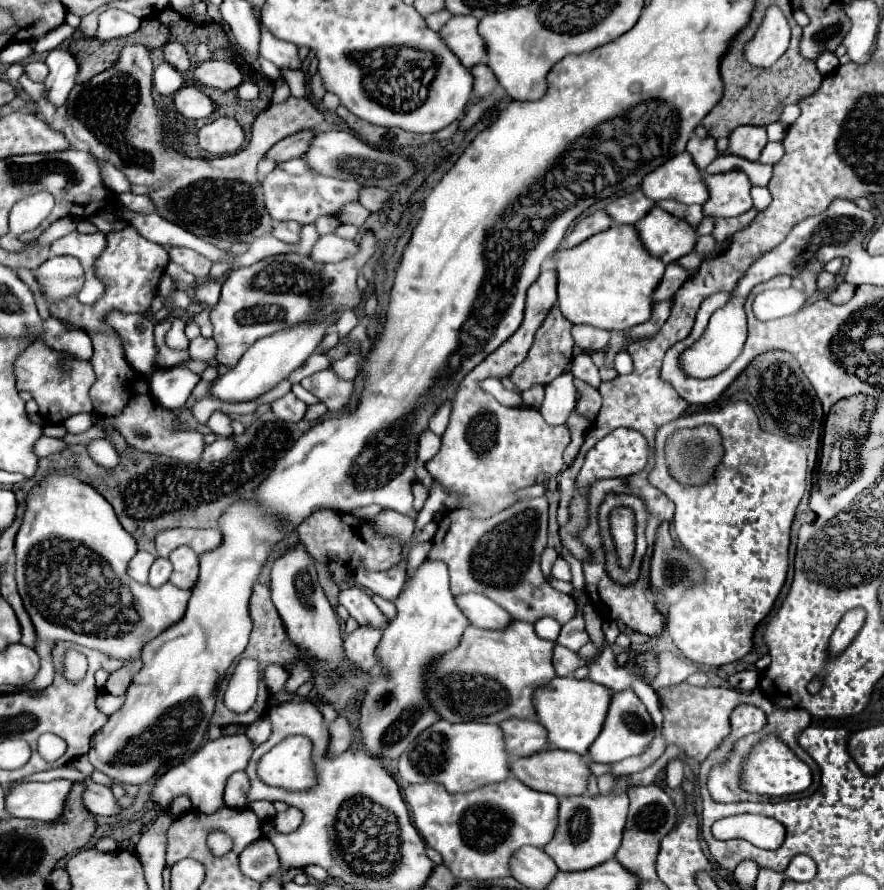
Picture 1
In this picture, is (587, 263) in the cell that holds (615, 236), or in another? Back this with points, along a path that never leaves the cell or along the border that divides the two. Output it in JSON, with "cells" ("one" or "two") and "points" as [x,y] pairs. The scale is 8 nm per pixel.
{"cells":"one","points":[[604,252]]}

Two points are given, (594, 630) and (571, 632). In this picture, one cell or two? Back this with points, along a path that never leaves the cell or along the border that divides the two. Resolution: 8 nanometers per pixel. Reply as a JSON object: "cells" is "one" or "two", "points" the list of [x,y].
{"cells":"two","points":[[585,602],[582,609],[582,613],[584,616],[586,631],[590,636],[590,641]]}

